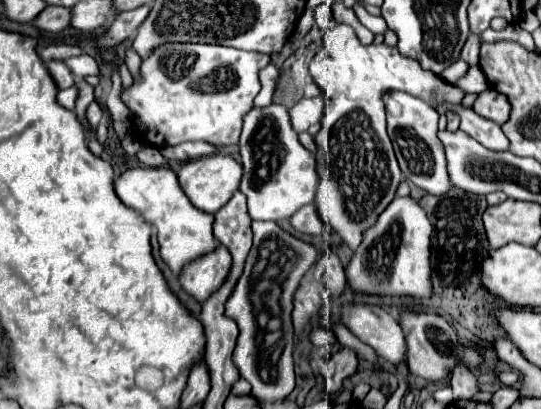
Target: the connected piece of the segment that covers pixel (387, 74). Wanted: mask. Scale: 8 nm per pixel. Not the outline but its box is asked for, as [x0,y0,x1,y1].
[309,23,465,249]

